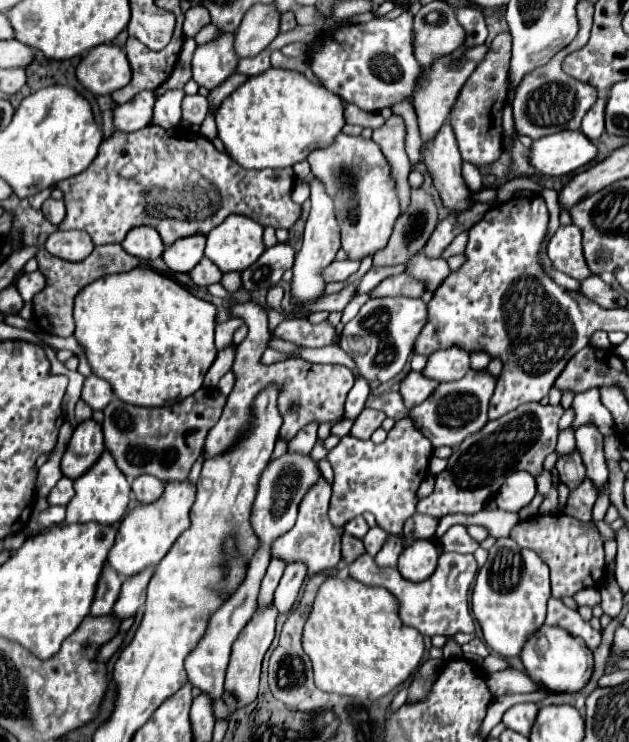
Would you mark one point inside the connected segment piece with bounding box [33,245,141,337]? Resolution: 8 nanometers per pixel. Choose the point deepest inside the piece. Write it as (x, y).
(53, 307)

